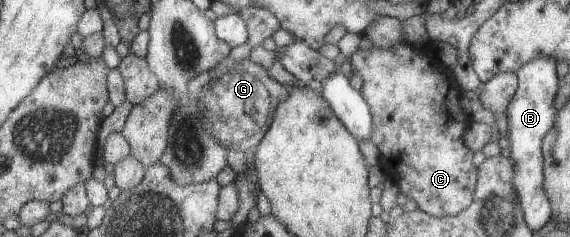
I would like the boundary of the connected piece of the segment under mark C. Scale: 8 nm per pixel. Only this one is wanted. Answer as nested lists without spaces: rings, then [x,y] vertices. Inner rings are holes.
[[[401,42],[392,46],[390,49],[380,49],[377,47],[371,47],[370,49],[357,49],[351,56],[351,64],[353,72],[356,72],[361,78],[363,78],[363,85],[360,93],[367,101],[369,108],[372,112],[372,125],[373,130],[370,136],[370,141],[377,146],[380,152],[380,167],[387,174],[387,177],[392,181],[395,181],[398,185],[398,192],[406,196],[408,200],[414,200],[417,203],[419,209],[424,210],[427,214],[434,217],[455,216],[463,212],[472,204],[475,198],[477,182],[477,169],[473,164],[473,151],[463,144],[463,132],[465,128],[469,126],[469,114],[461,107],[459,103],[463,97],[463,91],[456,84],[454,75],[449,72],[439,59],[437,48],[432,43],[429,44],[427,51],[421,52],[414,48],[411,44]],[[395,74],[407,74],[407,96],[403,94],[403,84],[401,80],[397,80]],[[399,148],[405,148],[405,152],[399,156]]]

